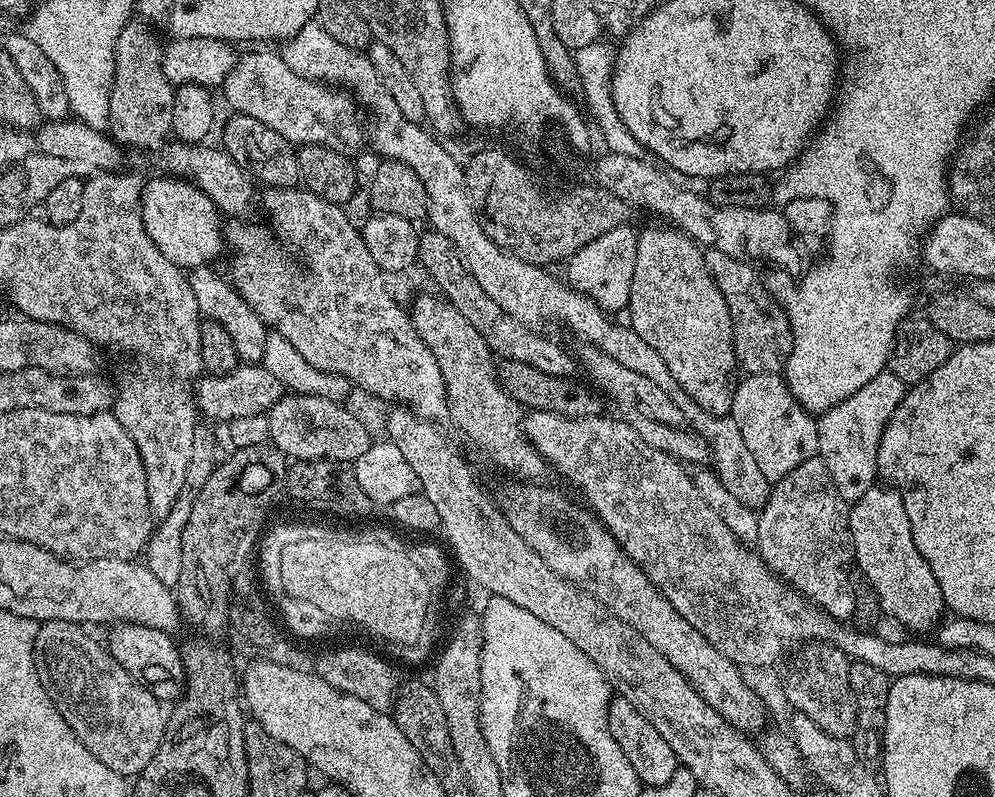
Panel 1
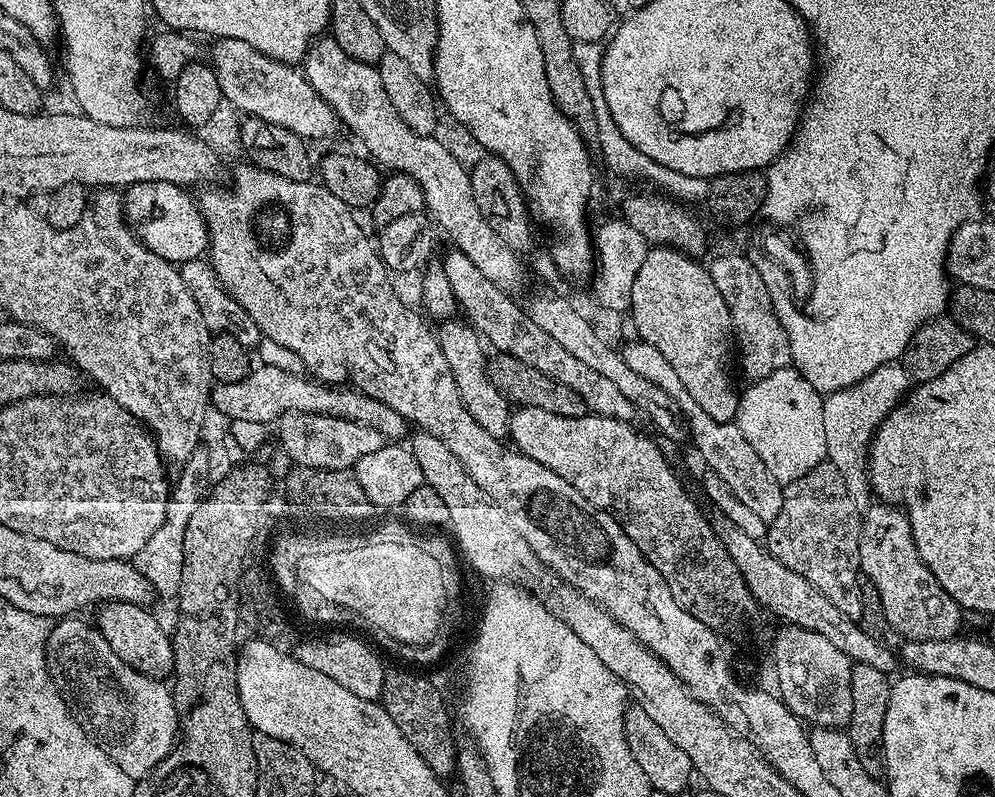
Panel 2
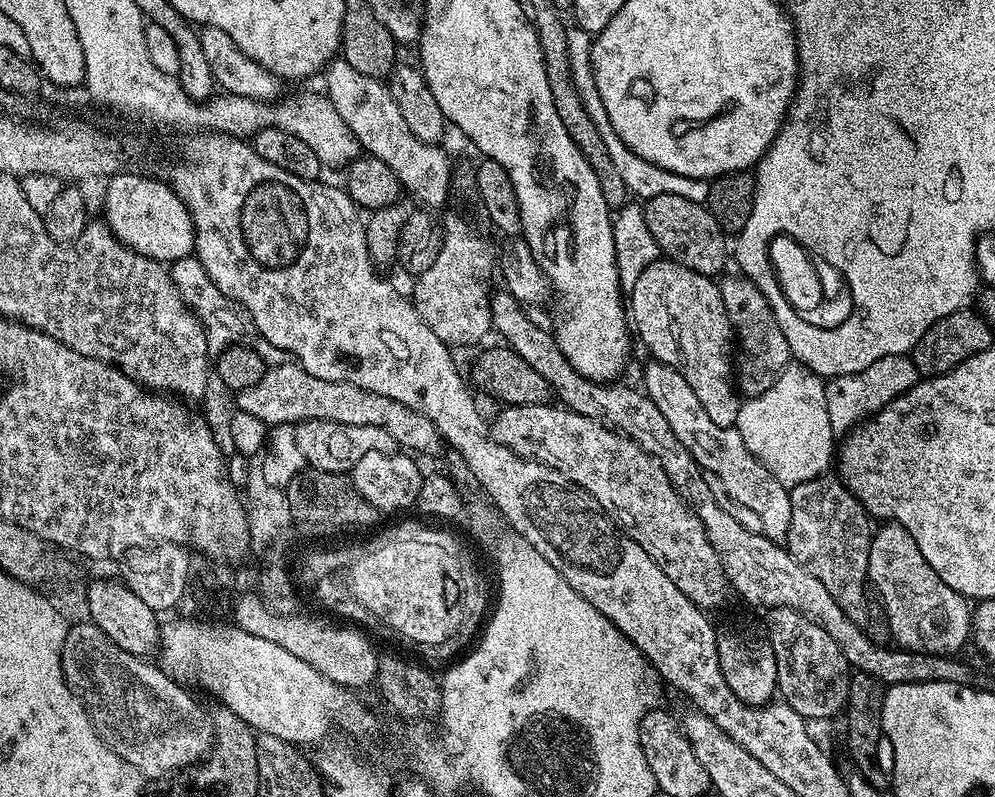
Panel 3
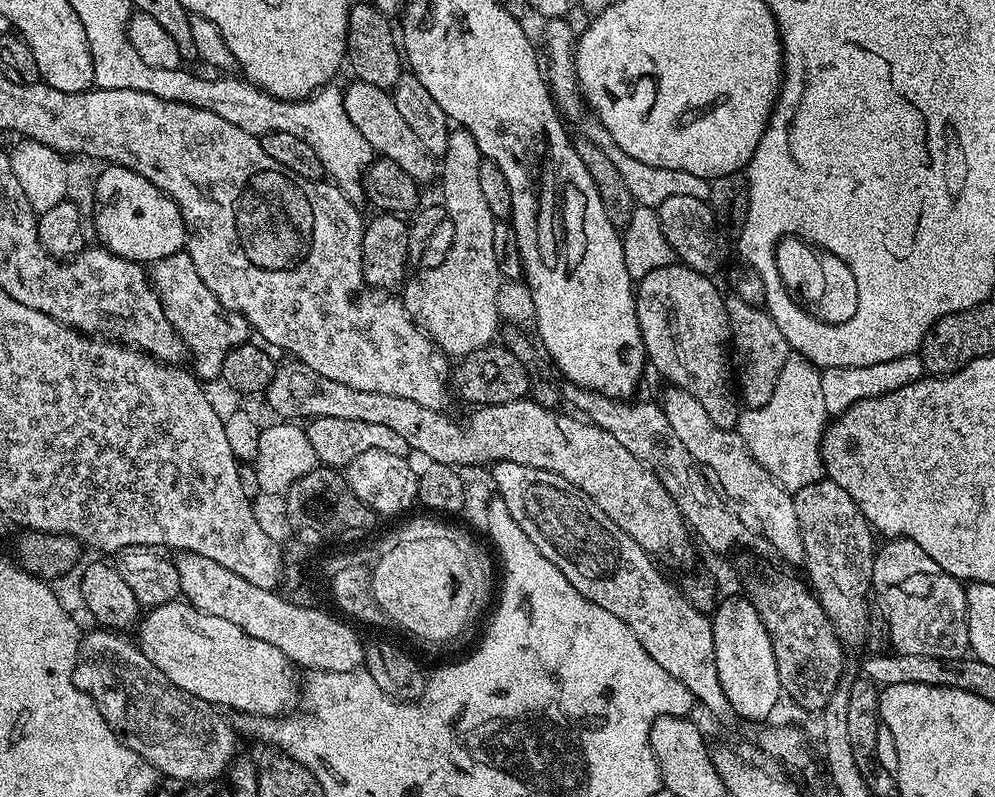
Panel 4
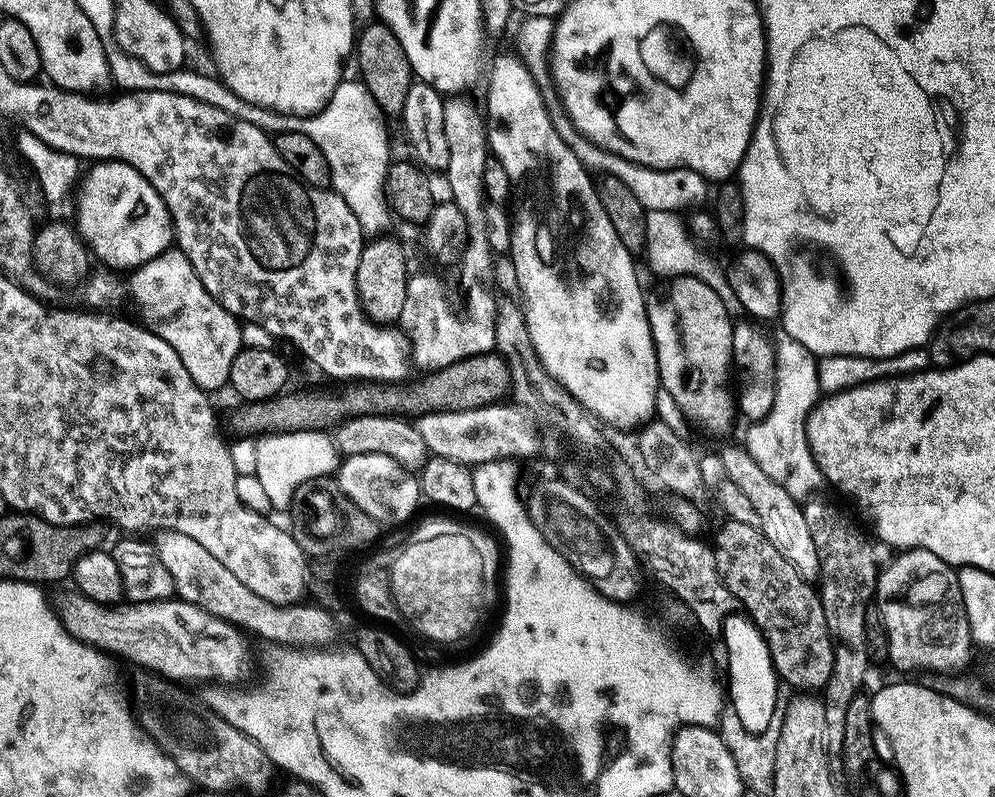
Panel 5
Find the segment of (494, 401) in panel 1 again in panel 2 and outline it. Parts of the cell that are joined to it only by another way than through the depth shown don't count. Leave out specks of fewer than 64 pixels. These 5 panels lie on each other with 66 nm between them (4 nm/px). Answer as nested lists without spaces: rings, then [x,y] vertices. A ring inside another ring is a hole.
[[[449,318],[439,327],[438,339],[442,346],[442,354],[446,354],[446,362],[450,362],[450,370],[454,374],[454,382],[458,382],[458,394],[466,410],[470,410],[474,422],[478,422],[482,430],[490,430],[490,434],[497,438],[507,437],[510,405],[508,399],[496,389],[494,382],[490,382],[488,360],[486,355],[484,356],[485,345],[481,337],[471,324],[460,318]]]

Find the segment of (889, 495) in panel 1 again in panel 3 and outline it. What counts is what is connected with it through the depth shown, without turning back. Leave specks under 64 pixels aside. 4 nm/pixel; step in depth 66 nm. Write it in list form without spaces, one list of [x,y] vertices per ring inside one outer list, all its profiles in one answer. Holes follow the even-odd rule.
[[[884,522],[873,531],[868,559],[868,578],[874,588],[876,584],[877,590],[880,591],[877,593],[879,599],[884,602],[892,639],[899,647],[909,648],[911,652],[949,657],[951,654],[956,654],[967,640],[969,643],[972,636],[973,614],[969,601],[962,594],[950,590],[950,586],[946,586],[946,582],[942,582],[942,578],[934,574],[930,562],[922,558],[922,550],[918,550],[918,542],[914,542],[914,538],[910,538],[910,534],[900,524]]]

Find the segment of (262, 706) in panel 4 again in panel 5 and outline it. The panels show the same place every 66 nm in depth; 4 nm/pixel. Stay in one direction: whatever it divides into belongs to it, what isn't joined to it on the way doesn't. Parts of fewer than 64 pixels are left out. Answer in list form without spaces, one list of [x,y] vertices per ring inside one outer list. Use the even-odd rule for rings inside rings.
[[[73,595],[74,598],[62,608],[62,619],[65,628],[72,636],[91,648],[100,649],[101,653],[114,652],[137,664],[140,668],[148,668],[149,673],[171,681],[217,680],[220,684],[232,684],[244,676],[244,667],[248,664],[248,644],[245,633],[234,624],[226,623],[222,618],[194,606],[190,602],[173,598],[158,602],[123,603],[121,606],[99,604],[86,596]]]

